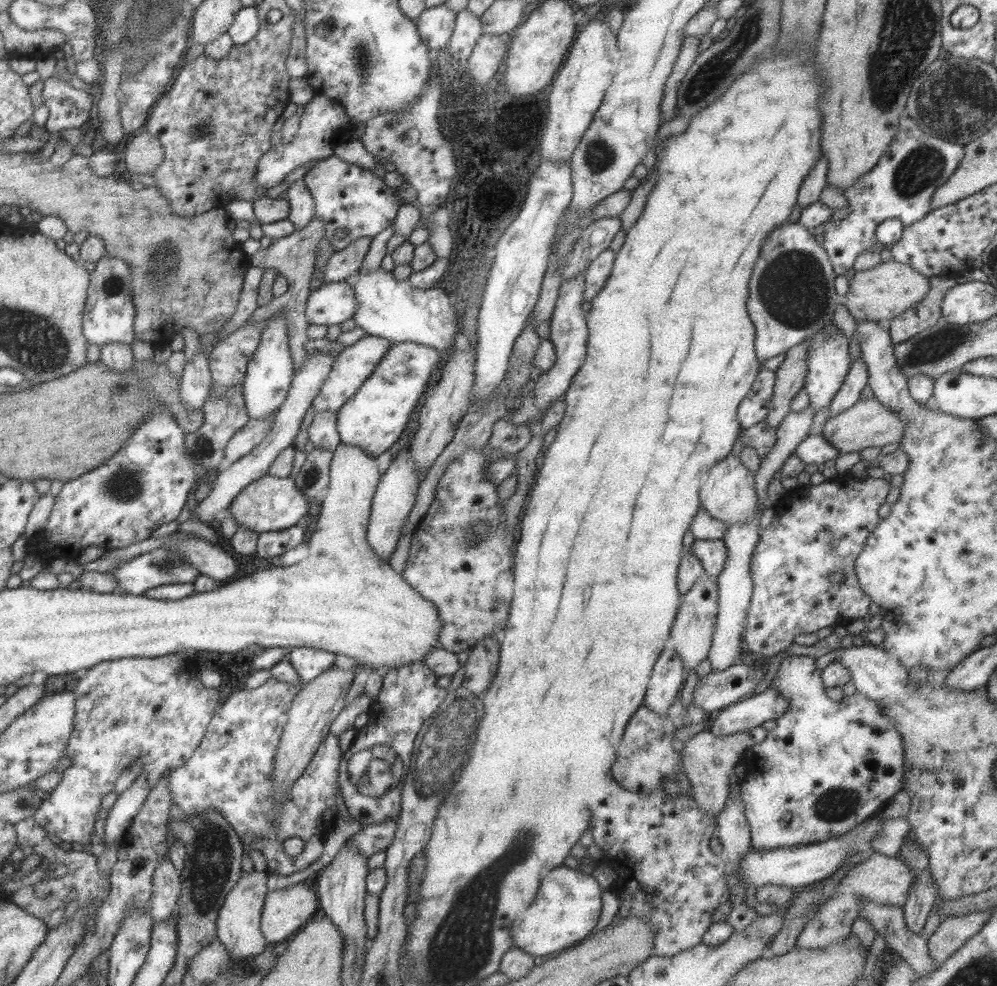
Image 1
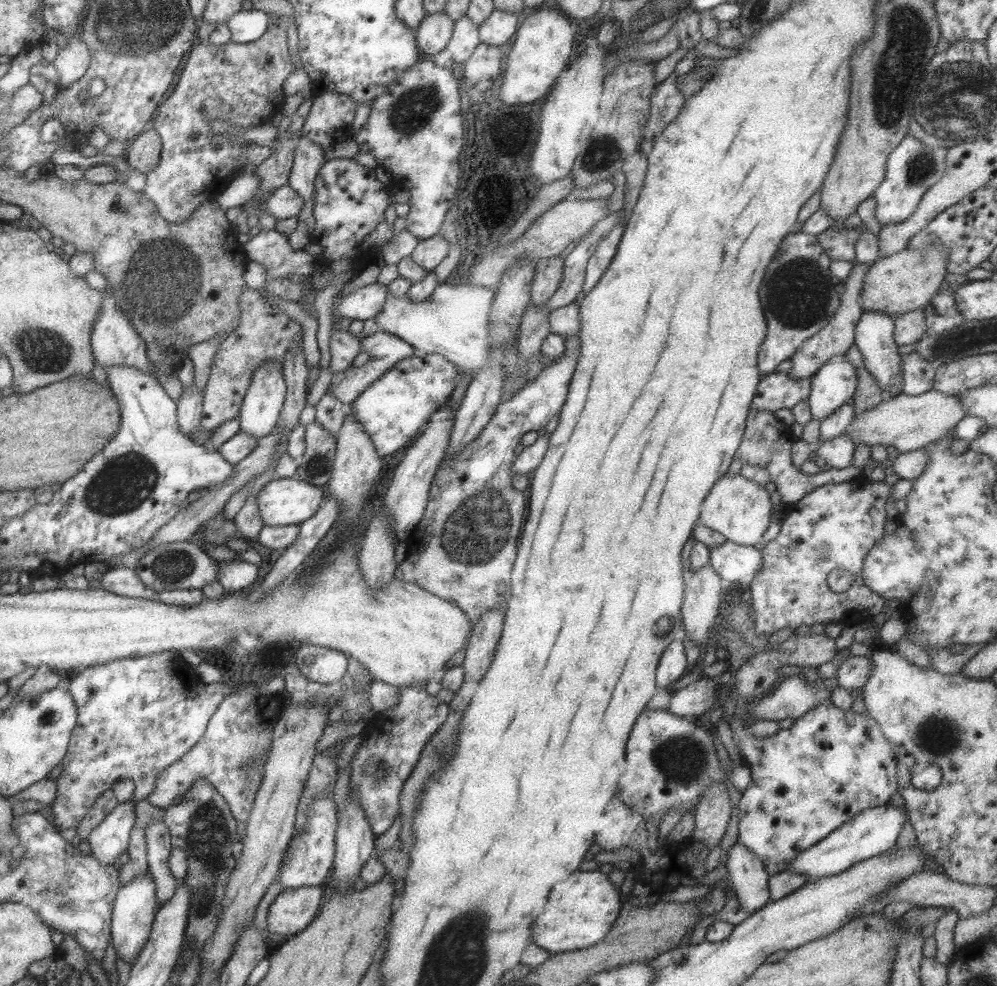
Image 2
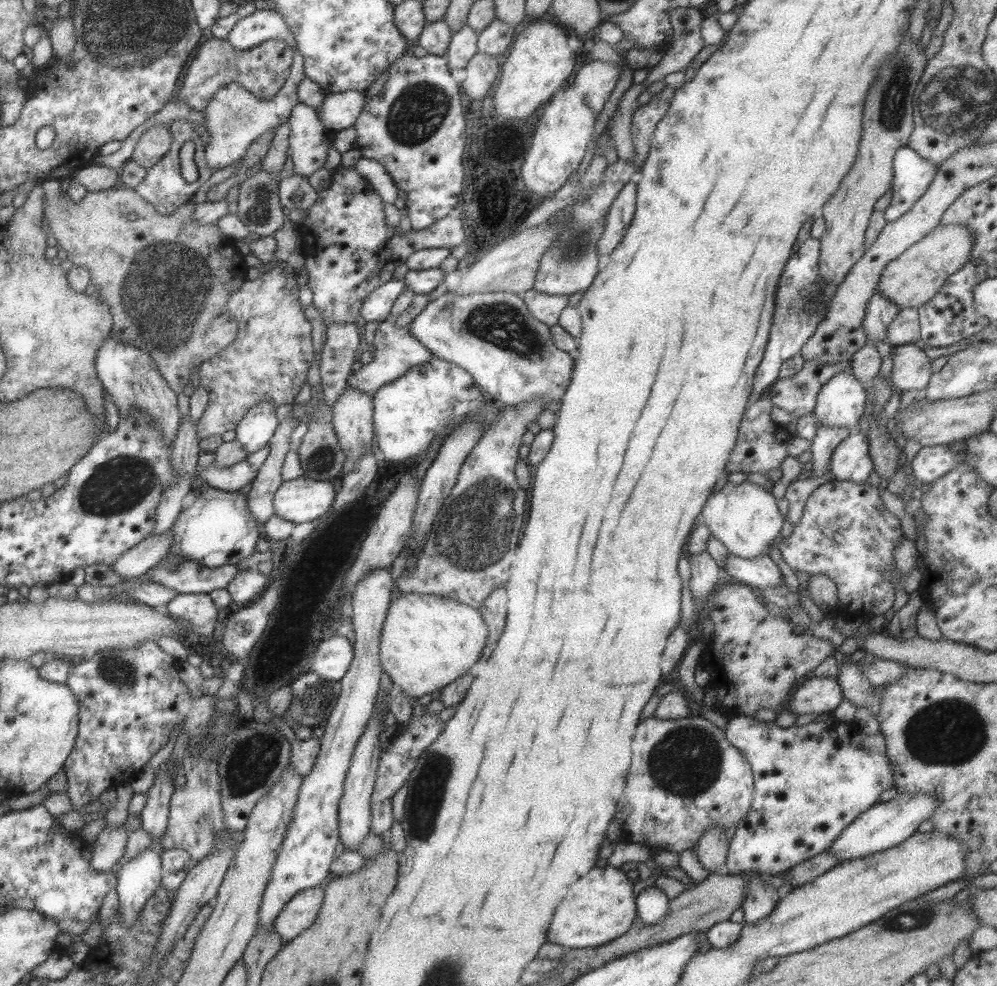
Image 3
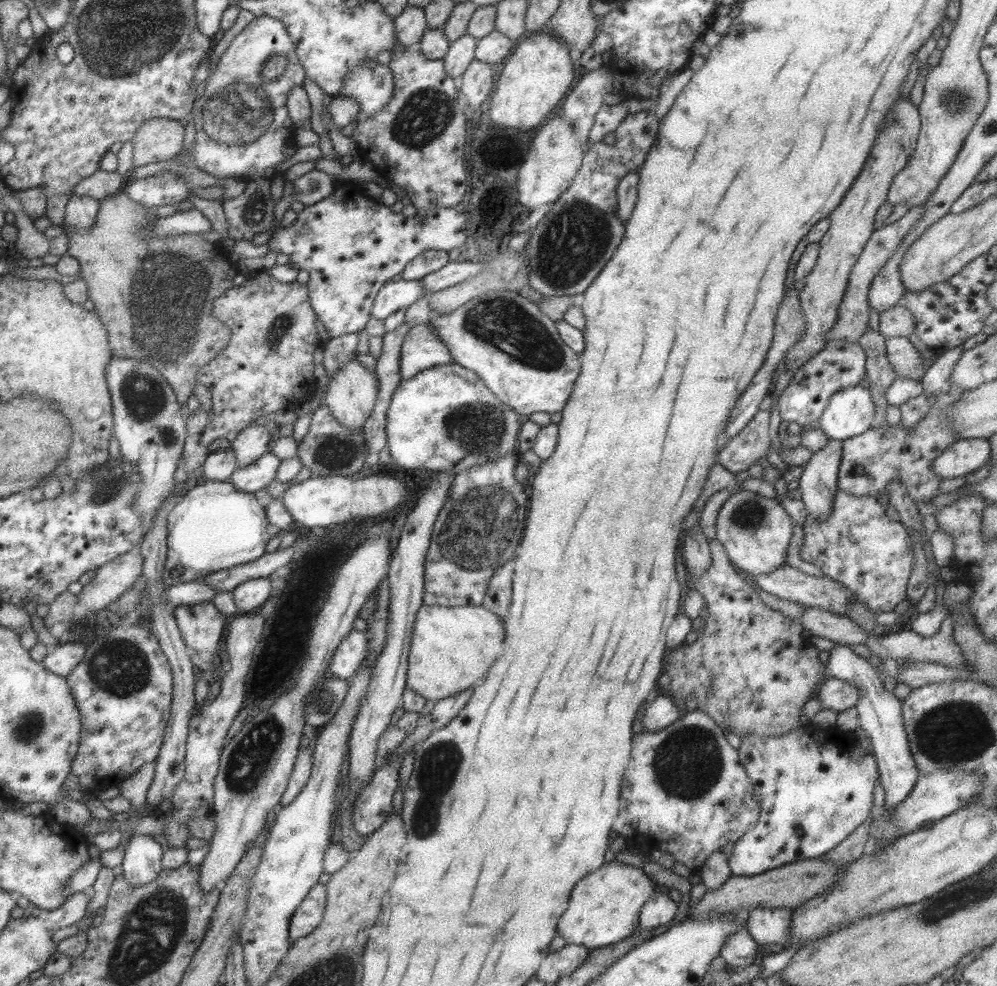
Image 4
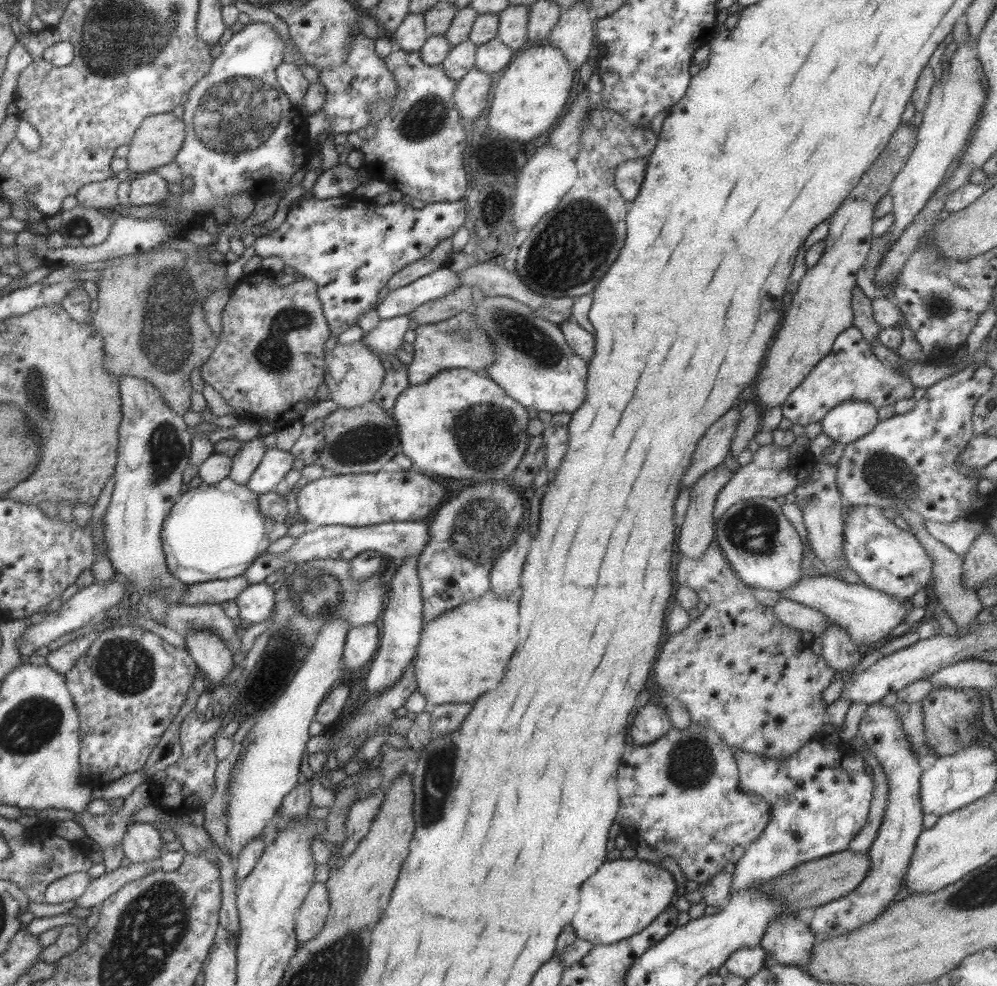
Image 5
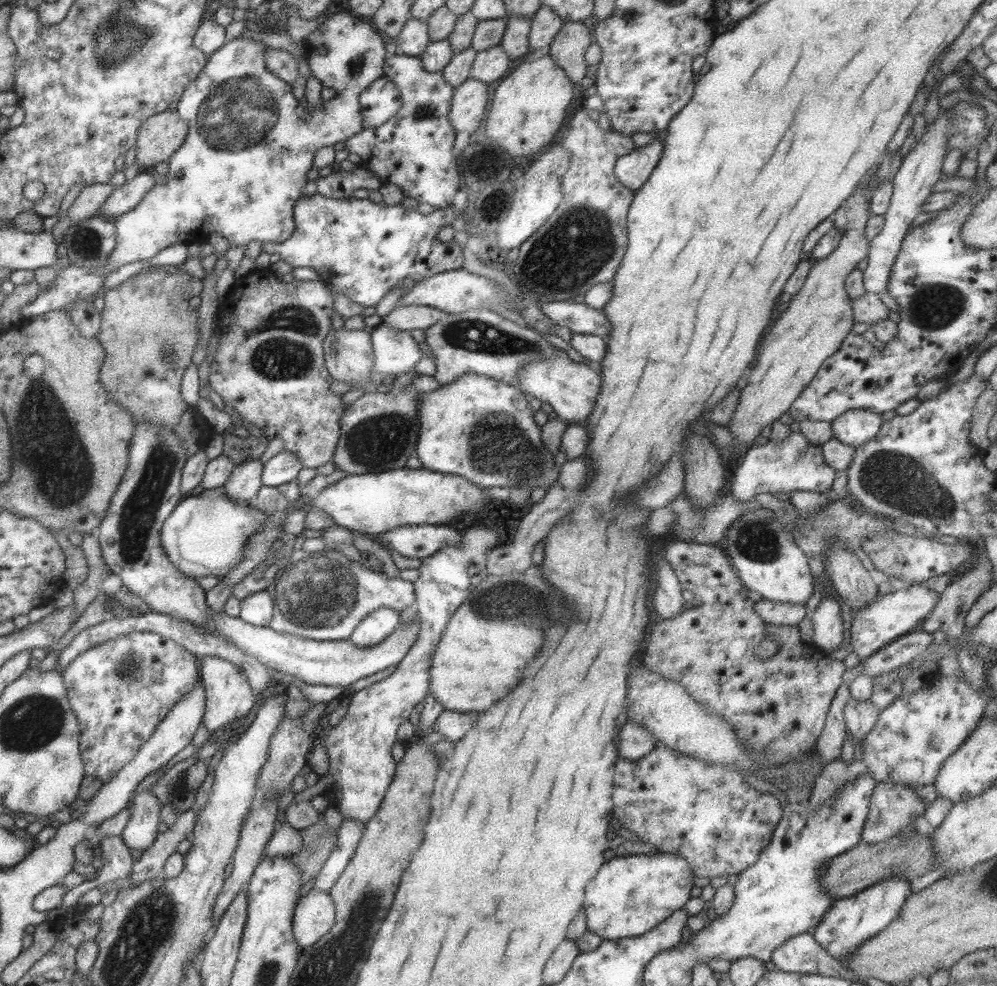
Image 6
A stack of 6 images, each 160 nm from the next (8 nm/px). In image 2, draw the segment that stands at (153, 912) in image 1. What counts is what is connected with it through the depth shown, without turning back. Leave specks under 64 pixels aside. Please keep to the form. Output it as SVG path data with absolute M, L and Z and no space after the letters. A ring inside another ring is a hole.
M152 820L145 829L147 872L155 885L156 902L165 904L176 892L176 879L169 870L168 856L172 851L170 835L161 820Z

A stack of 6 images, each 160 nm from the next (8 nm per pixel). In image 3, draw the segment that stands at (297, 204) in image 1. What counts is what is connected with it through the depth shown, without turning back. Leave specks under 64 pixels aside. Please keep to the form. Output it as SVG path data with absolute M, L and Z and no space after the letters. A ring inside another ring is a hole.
M297 102L293 106L287 122L293 172L309 177L324 167L331 136L319 123L316 110L303 103Z

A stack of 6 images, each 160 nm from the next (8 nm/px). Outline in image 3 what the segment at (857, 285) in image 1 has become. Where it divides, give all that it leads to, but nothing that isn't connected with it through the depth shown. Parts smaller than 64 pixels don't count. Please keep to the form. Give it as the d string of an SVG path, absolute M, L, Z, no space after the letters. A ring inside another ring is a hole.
M937 225L921 240L906 248L899 256L885 264L876 292L899 309L918 309L933 298L945 279L959 270L967 260L973 244L972 232L961 225Z

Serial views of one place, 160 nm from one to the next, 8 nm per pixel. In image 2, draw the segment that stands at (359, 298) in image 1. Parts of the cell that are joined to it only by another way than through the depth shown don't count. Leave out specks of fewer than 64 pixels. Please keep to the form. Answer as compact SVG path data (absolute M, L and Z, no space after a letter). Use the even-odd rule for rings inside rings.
M445 282L439 283L425 300L410 301L405 294L400 297L387 293L381 310L374 317L378 330L388 332L410 344L421 355L435 353L441 355L449 362L456 364L460 372L469 371L477 374L486 365L490 348L488 333L488 314L492 303L493 293L487 287L465 284L464 282L451 286Z

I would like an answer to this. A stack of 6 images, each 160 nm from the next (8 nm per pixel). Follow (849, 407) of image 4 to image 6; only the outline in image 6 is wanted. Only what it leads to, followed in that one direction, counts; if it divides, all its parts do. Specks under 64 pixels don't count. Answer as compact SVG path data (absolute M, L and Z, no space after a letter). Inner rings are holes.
M851 409L842 412L830 422L832 436L843 444L859 446L872 439L879 430L881 415L863 409Z

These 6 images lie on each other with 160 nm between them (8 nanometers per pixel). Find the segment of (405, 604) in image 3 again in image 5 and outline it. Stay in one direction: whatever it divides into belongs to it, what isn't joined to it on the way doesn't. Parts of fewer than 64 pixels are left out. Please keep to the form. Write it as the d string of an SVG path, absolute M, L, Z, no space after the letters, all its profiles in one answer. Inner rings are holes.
M487 590L481 597L445 611L429 624L422 625L412 667L417 691L425 698L427 704L431 707L441 704L473 704L483 692L497 686L505 662L517 646L513 638L517 630L518 603L519 600L515 602L515 599L499 599L491 590Z

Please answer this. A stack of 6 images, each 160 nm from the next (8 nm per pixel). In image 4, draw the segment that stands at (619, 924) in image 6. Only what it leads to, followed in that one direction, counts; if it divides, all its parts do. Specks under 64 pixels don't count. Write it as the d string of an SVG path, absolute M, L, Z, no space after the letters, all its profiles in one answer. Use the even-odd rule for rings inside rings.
M609 862L597 868L587 878L581 878L569 896L567 910L557 922L557 934L566 944L593 948L604 947L623 940L631 935L638 925L641 905L655 892L655 882L651 881L641 869L619 862Z

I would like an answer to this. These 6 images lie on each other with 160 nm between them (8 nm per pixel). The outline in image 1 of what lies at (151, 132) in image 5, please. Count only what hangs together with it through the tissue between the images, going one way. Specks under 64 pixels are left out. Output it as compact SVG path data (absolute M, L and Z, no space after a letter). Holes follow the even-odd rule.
M138 131L126 144L123 160L128 174L152 175L164 160L164 150L159 140L146 131Z

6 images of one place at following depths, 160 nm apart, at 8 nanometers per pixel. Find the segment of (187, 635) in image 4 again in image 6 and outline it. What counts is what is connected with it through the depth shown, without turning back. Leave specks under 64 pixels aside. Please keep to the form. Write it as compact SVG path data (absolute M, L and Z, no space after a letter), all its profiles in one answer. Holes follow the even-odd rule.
M205 655L197 659L199 660L199 682L202 683L203 689L205 689L206 706L202 720L204 727L214 736L219 733L224 724L246 715L255 700L250 684L237 665L231 664L227 660L216 656Z

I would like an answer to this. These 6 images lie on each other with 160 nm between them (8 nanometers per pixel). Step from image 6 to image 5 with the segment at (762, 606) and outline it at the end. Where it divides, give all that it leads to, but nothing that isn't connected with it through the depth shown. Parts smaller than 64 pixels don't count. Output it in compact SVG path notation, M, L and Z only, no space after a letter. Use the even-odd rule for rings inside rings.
M779 598L771 608L781 624L799 630L801 633L810 632L814 637L819 637L823 629L829 627L830 621L818 610L785 598Z

